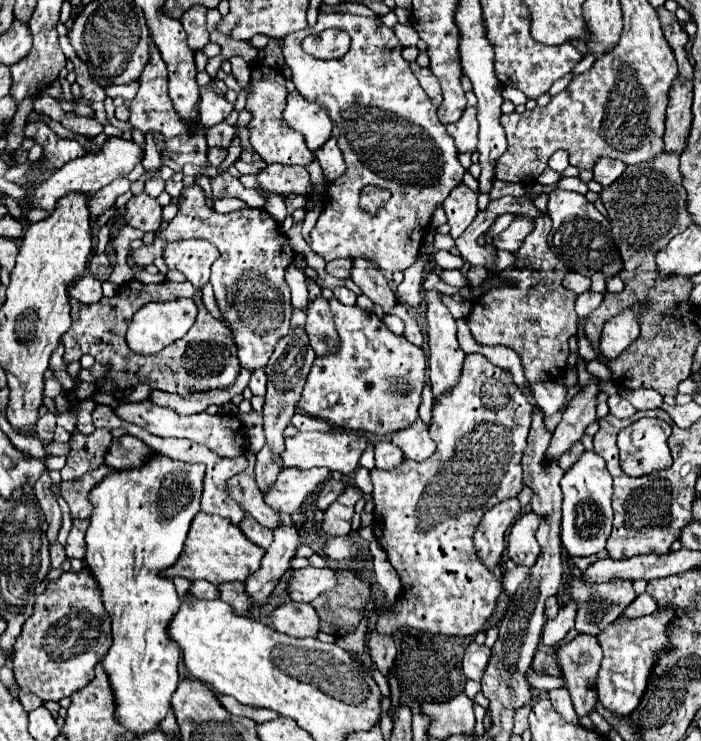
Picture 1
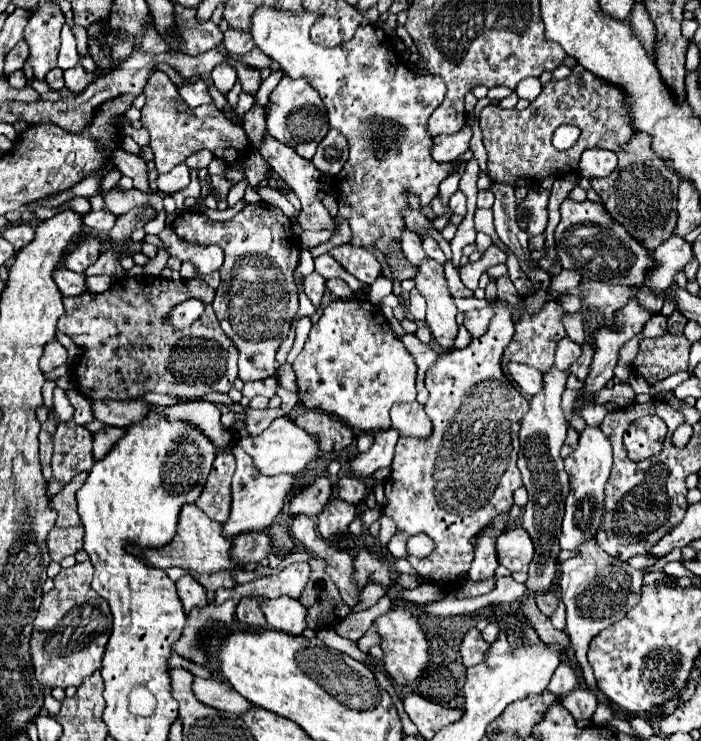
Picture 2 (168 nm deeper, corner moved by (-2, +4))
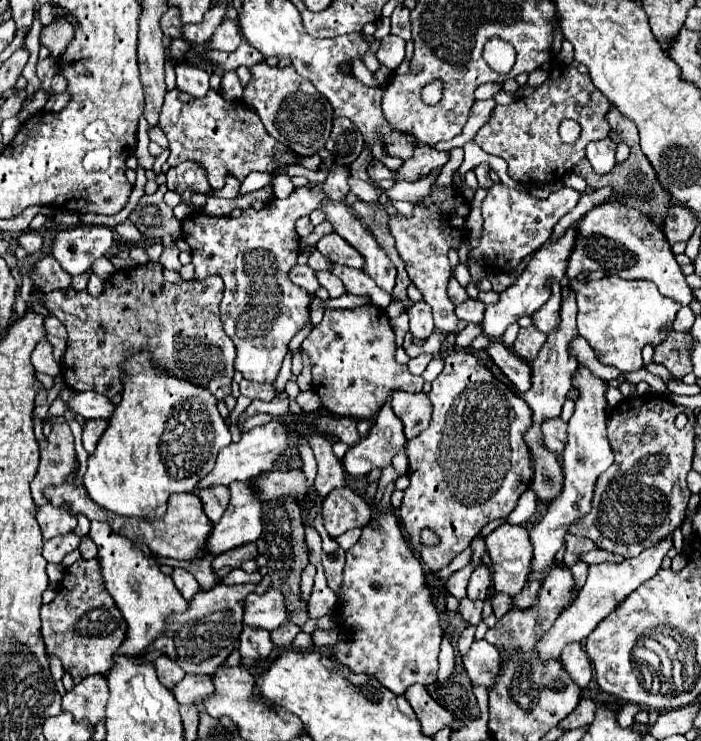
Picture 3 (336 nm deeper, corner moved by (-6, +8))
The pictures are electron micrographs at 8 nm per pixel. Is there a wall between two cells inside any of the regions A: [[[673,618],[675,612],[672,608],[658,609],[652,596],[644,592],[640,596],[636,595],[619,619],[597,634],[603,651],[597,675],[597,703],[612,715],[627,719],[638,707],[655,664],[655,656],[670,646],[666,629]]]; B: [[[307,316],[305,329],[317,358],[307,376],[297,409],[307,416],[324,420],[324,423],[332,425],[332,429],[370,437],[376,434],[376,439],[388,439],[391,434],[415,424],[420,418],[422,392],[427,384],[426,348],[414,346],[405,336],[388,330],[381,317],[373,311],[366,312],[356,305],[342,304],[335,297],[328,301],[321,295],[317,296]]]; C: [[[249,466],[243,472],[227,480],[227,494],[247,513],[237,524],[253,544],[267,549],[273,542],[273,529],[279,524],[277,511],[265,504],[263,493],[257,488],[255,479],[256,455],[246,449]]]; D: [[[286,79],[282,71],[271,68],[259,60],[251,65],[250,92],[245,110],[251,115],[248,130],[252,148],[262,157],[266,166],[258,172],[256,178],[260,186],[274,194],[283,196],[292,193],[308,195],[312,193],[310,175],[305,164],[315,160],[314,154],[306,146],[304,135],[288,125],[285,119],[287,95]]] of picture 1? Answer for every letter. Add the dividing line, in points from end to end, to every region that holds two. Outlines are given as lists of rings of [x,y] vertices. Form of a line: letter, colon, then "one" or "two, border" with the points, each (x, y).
A: two, border (657, 609), (649, 614), (638, 617), (621, 617)
B: two, border (329, 301), (328, 305), (340, 343), (335, 352), (317, 356)
C: two, border (247, 515), (251, 515), (261, 524), (272, 529)
D: two, border (266, 163), (278, 162), (303, 166)

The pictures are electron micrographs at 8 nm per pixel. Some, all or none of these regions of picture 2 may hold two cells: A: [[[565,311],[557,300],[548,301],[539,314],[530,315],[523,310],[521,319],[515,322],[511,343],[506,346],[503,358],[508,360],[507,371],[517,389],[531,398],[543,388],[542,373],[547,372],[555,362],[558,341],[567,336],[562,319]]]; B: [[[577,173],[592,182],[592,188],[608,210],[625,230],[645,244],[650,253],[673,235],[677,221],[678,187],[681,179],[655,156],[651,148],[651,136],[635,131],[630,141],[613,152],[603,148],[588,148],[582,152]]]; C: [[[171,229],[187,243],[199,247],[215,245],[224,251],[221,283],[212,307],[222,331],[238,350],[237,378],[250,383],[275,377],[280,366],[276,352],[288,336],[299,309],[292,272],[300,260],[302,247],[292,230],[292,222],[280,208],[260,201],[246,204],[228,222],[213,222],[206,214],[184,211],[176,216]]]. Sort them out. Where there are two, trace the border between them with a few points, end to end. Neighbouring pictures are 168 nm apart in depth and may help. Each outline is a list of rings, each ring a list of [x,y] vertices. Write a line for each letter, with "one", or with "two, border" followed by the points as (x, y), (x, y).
A: two, border (508, 361), (526, 363), (542, 372)
B: two, border (616, 152), (616, 164), (613, 170), (605, 176), (592, 176), (589, 178)
C: one

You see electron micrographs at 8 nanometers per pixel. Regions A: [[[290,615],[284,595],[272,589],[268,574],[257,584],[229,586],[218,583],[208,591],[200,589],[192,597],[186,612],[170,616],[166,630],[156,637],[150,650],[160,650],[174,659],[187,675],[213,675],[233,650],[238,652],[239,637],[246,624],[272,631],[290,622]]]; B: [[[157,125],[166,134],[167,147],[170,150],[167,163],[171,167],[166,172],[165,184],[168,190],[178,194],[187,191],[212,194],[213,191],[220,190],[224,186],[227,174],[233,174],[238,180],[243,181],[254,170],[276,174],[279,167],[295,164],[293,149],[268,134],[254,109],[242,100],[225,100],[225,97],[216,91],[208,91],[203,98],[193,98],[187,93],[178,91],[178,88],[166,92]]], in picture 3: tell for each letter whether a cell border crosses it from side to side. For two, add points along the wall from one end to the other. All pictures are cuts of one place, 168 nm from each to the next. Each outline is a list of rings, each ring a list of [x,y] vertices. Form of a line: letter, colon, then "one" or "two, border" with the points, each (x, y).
A: two, border (271, 589), (260, 594), (250, 593), (245, 598), (242, 612), (242, 623), (244, 625)
B: two, border (171, 167), (187, 160), (198, 163), (206, 171), (206, 179), (212, 191)

